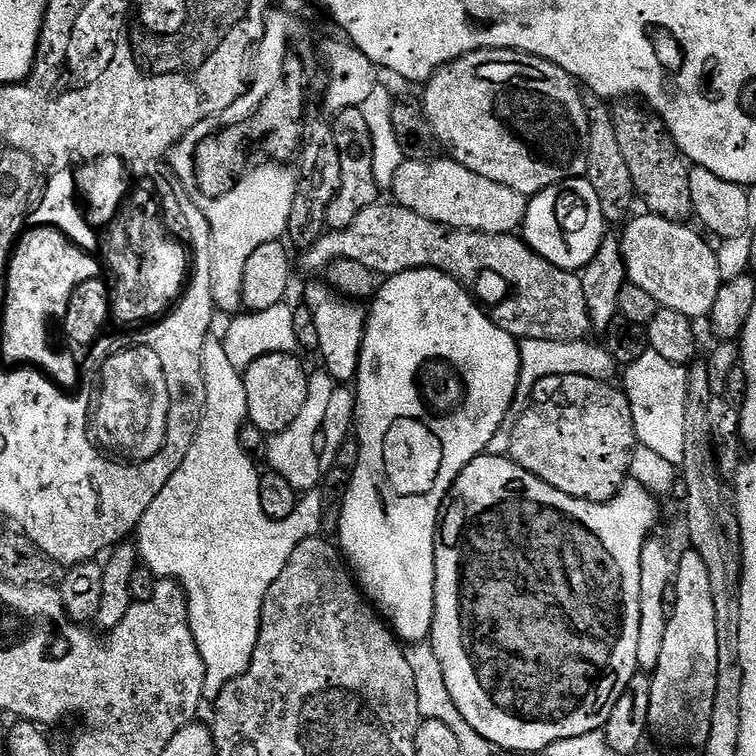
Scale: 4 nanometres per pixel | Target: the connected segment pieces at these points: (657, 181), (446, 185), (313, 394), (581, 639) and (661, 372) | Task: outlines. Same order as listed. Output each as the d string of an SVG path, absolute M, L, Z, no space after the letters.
M616 102L610 108L614 122L614 134L618 134L618 147L622 149L622 158L626 158L626 166L630 166L630 178L634 178L637 197L642 201L649 213L677 222L687 221L693 215L690 198L690 164L680 155L680 150L668 135L668 127L651 108L640 102Z
M451 158L405 159L404 164L398 166L398 174L394 174L390 192L396 195L393 196L395 203L414 210L414 214L422 214L422 218L430 218L430 222L486 234L515 233L529 210L529 197L510 190L510 186L502 186L502 182L490 182L490 178L474 174L474 170L466 170L466 166Z
M317 370L309 375L308 393L306 394L306 406L302 406L298 418L286 426L286 430L275 433L268 440L268 455L266 464L273 472L277 472L290 486L296 489L297 493L311 493L312 487L319 480L322 480L322 469L320 466L320 454L318 451L318 441L322 436L322 429L326 422L326 406L330 403L330 397L334 395L334 390L338 387L338 382L326 371Z
M485 454L474 458L464 467L462 474L458 474L458 478L452 483L452 488L444 499L444 505L440 508L440 520L436 524L436 597L434 598L434 618L432 619L430 643L433 650L438 654L438 662L442 662L442 674L446 674L446 690L450 690L450 698L454 698L454 706L458 706L458 711L461 712L462 718L466 718L466 722L470 722L470 726L474 726L474 730L478 730L478 734L482 734L482 738L489 740L497 749L505 748L508 752L543 753L554 742L558 742L562 738L578 738L578 734L601 731L604 723L610 718L610 710L614 710L614 702L618 702L618 698L622 698L630 678L634 678L638 674L640 664L638 662L637 645L642 546L653 535L652 527L655 526L656 519L660 516L660 508L656 505L657 497L649 492L648 489L643 488L641 484L635 482L625 482L613 500L595 504L589 500L574 498L570 494L562 494L562 490L554 490L554 486L550 486L538 479L534 474L522 470L522 466L515 464L507 455L492 455Z
M648 349L642 356L632 364L625 367L624 384L622 391L630 402L630 410L634 418L634 430L637 441L643 447L656 451L666 462L672 463L676 460L676 452L680 452L680 419L684 417L684 393L686 391L686 380L683 375L676 376L678 366L663 358L657 351Z

